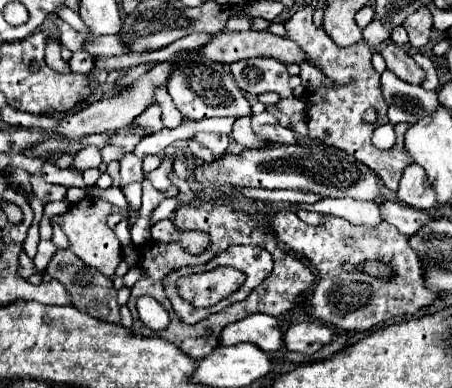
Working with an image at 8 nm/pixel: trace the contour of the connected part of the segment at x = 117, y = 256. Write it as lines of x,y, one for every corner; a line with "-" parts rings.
85,197
83,201
75,203
65,215
57,215
55,217
55,223
63,229
63,233
69,237
69,243
71,243
71,251
83,259
87,265
99,269
101,273
105,275
113,275
117,265
121,263
121,245
119,245
119,239
115,237
115,233
107,227
105,219
109,213
113,213
117,207
103,201
103,199
97,199
97,197

